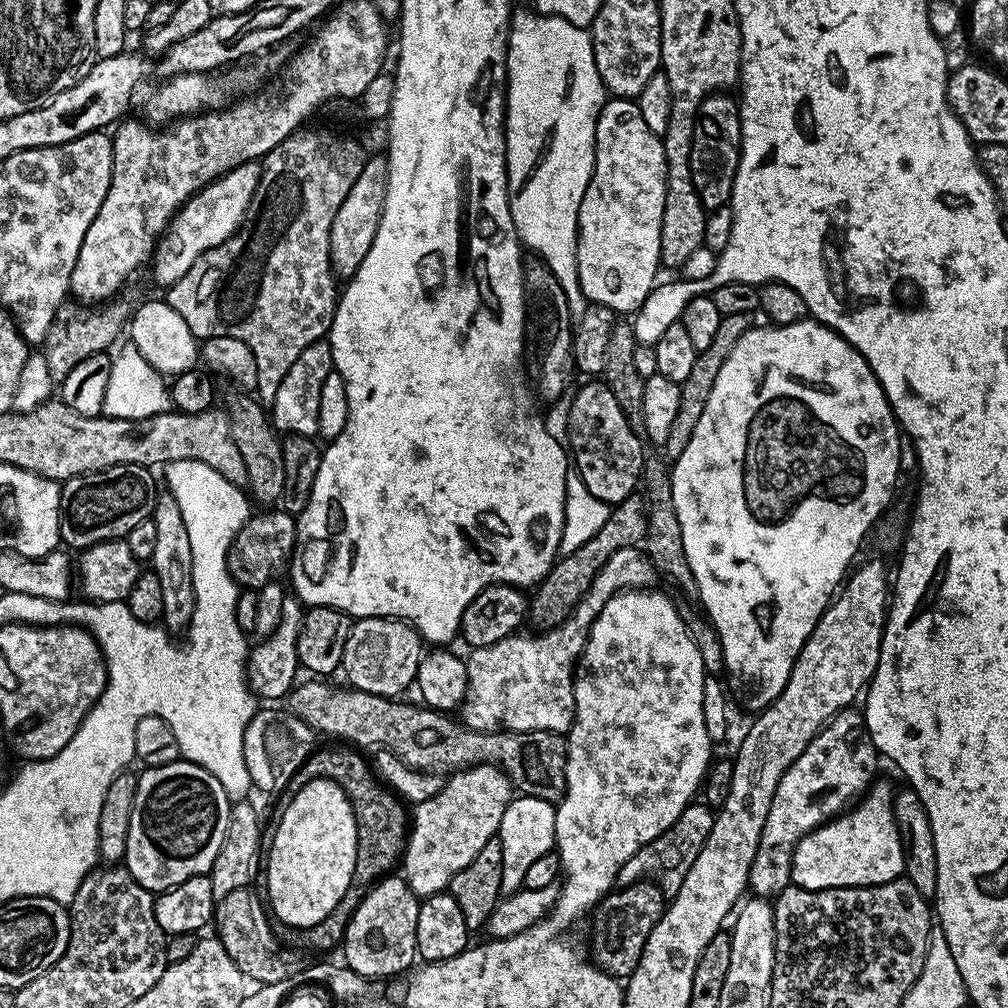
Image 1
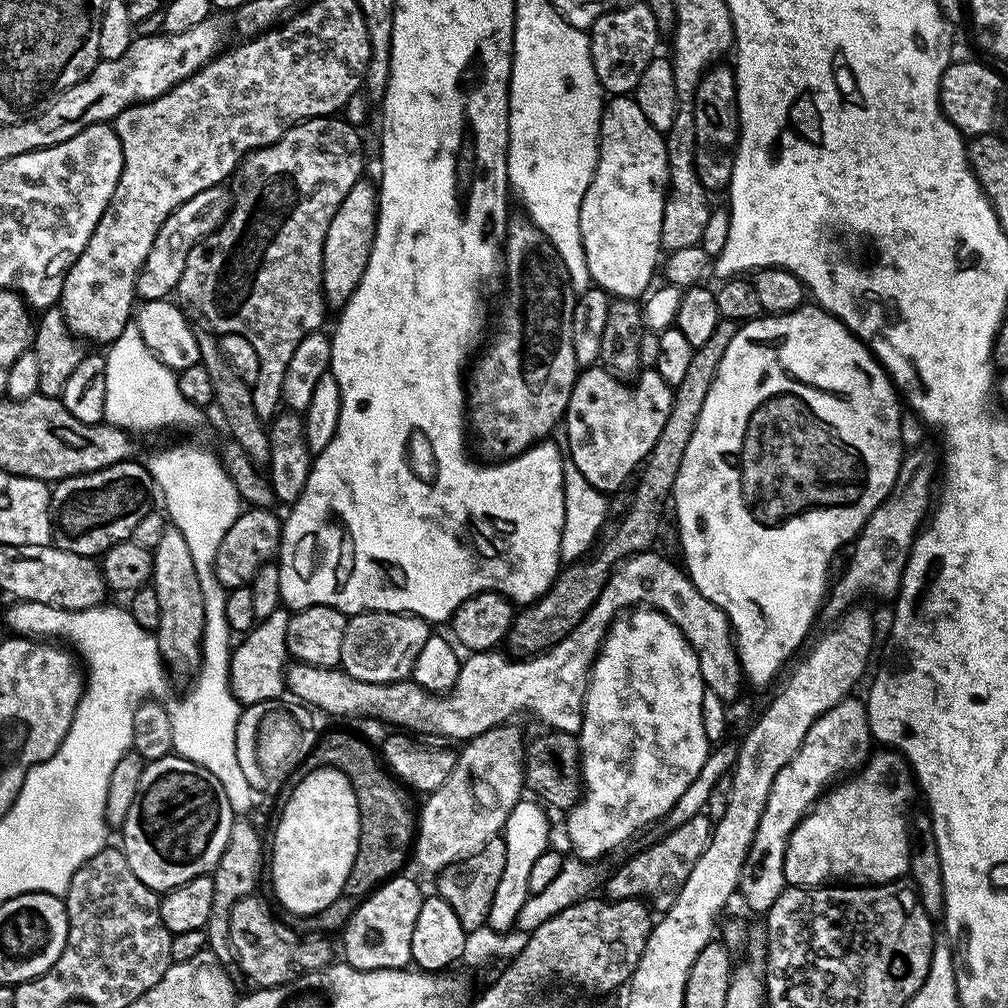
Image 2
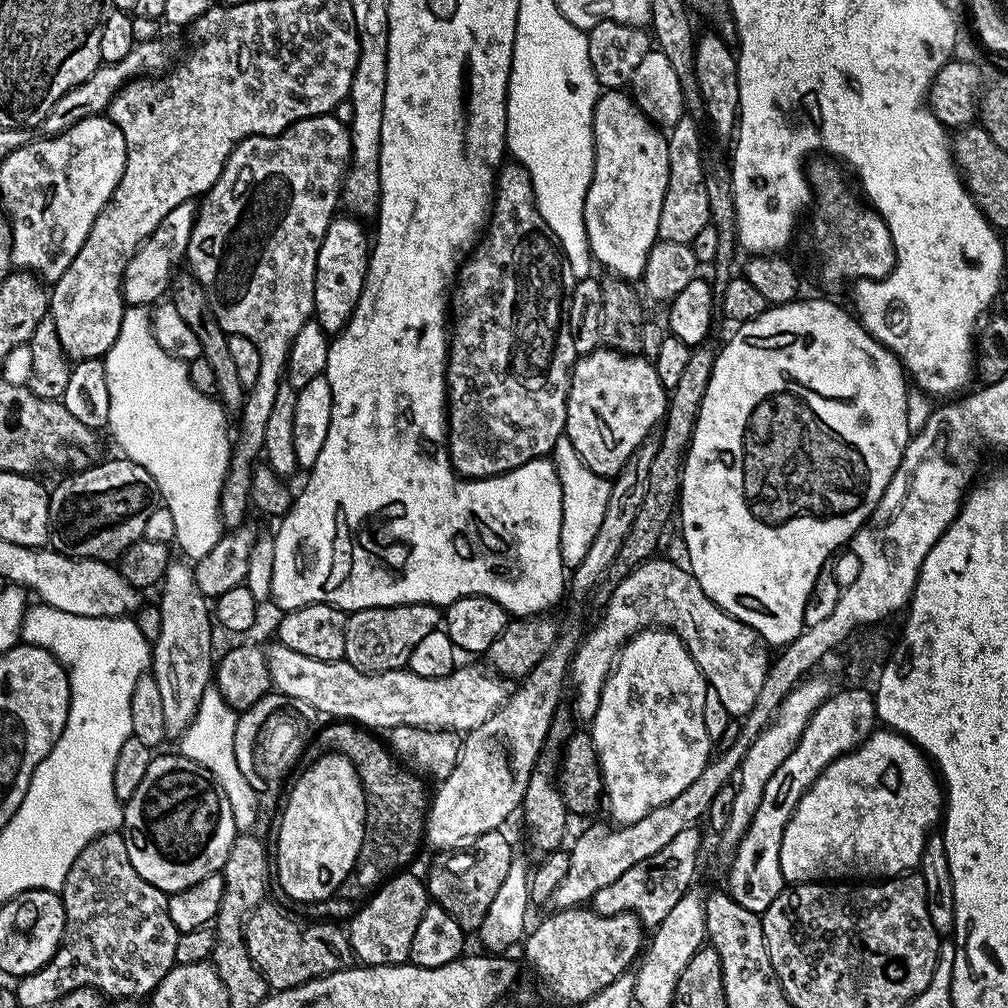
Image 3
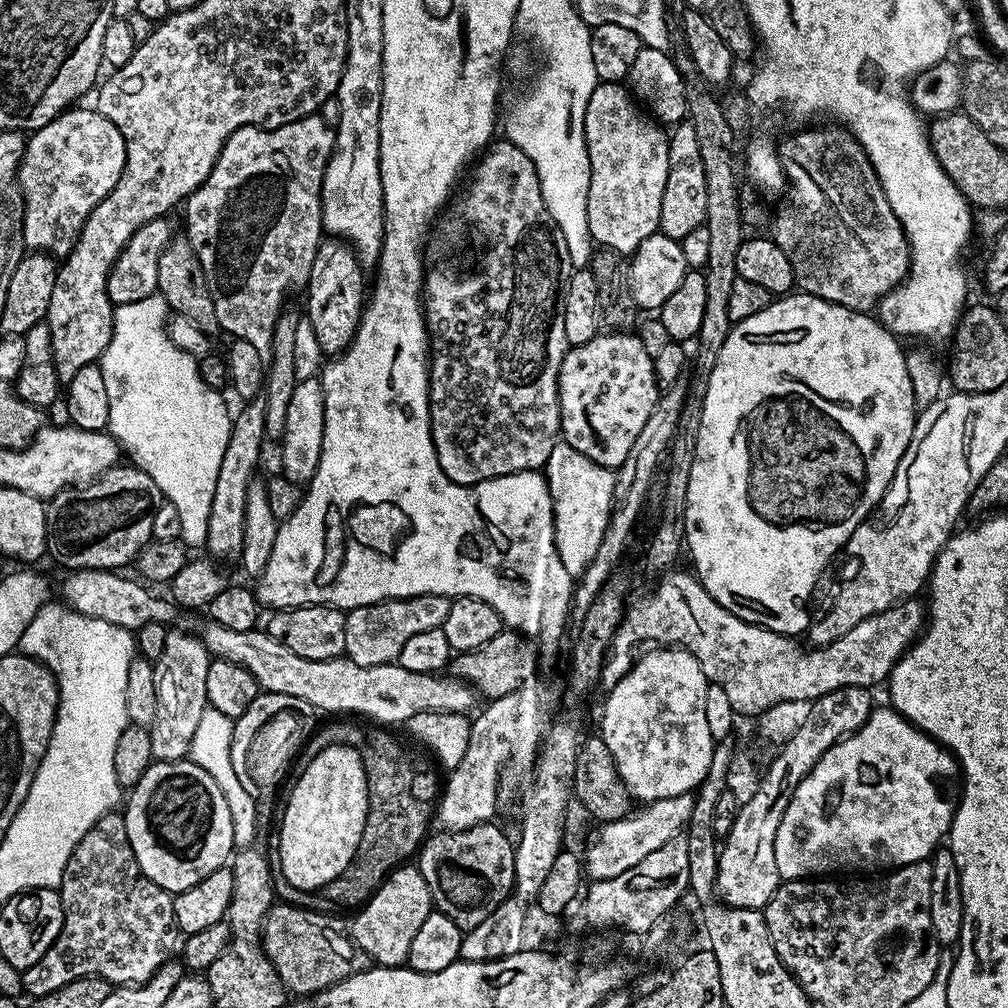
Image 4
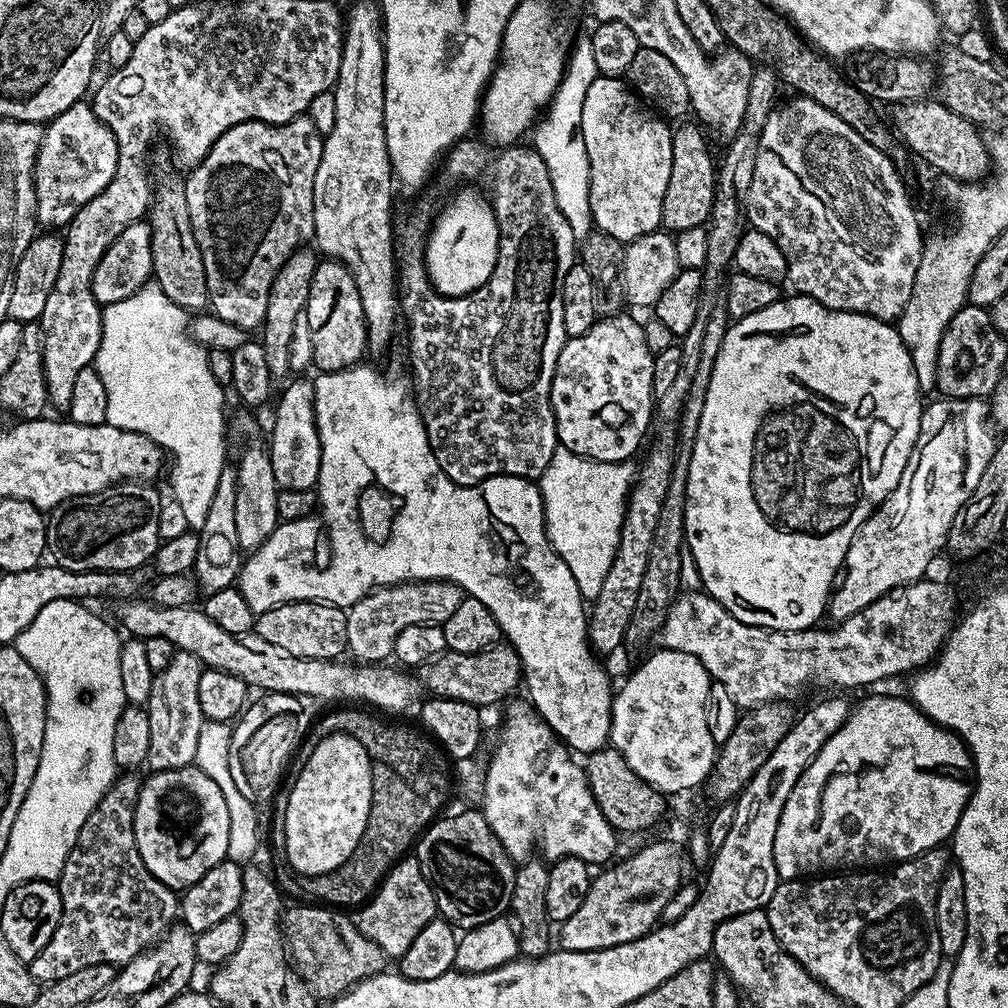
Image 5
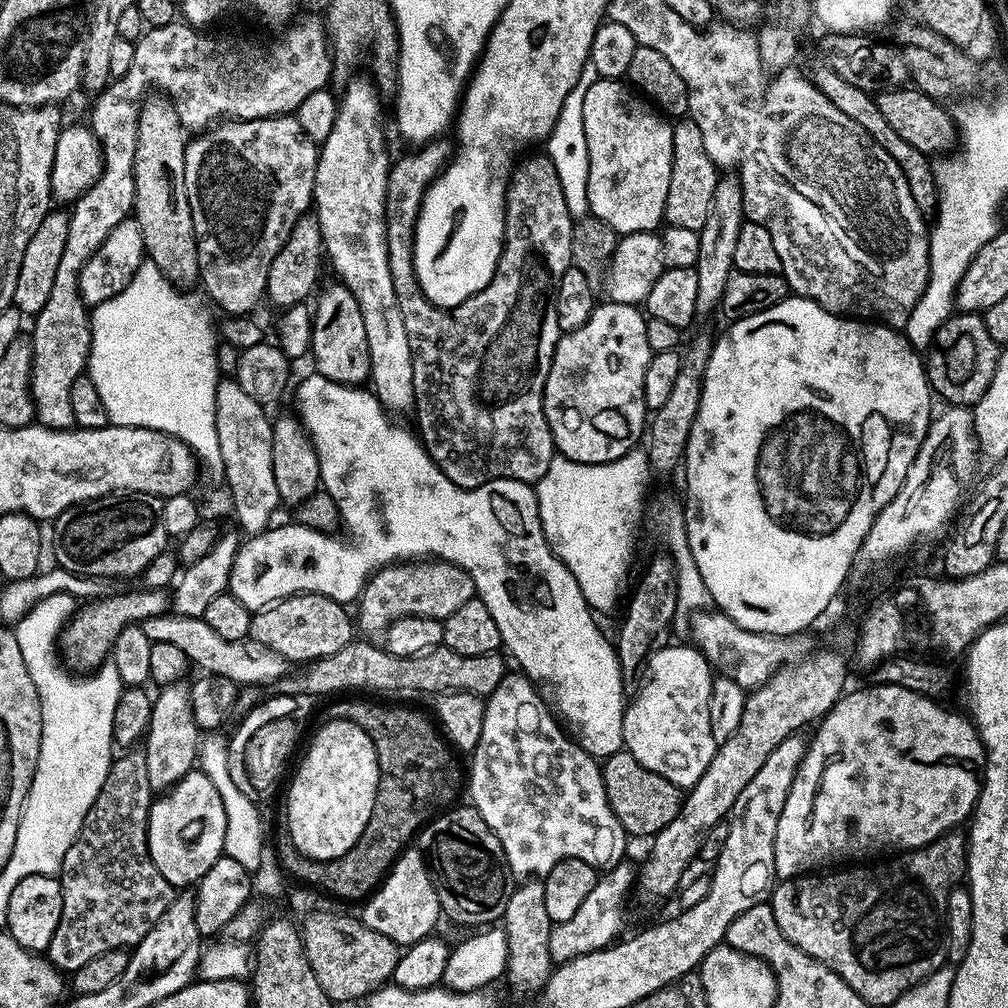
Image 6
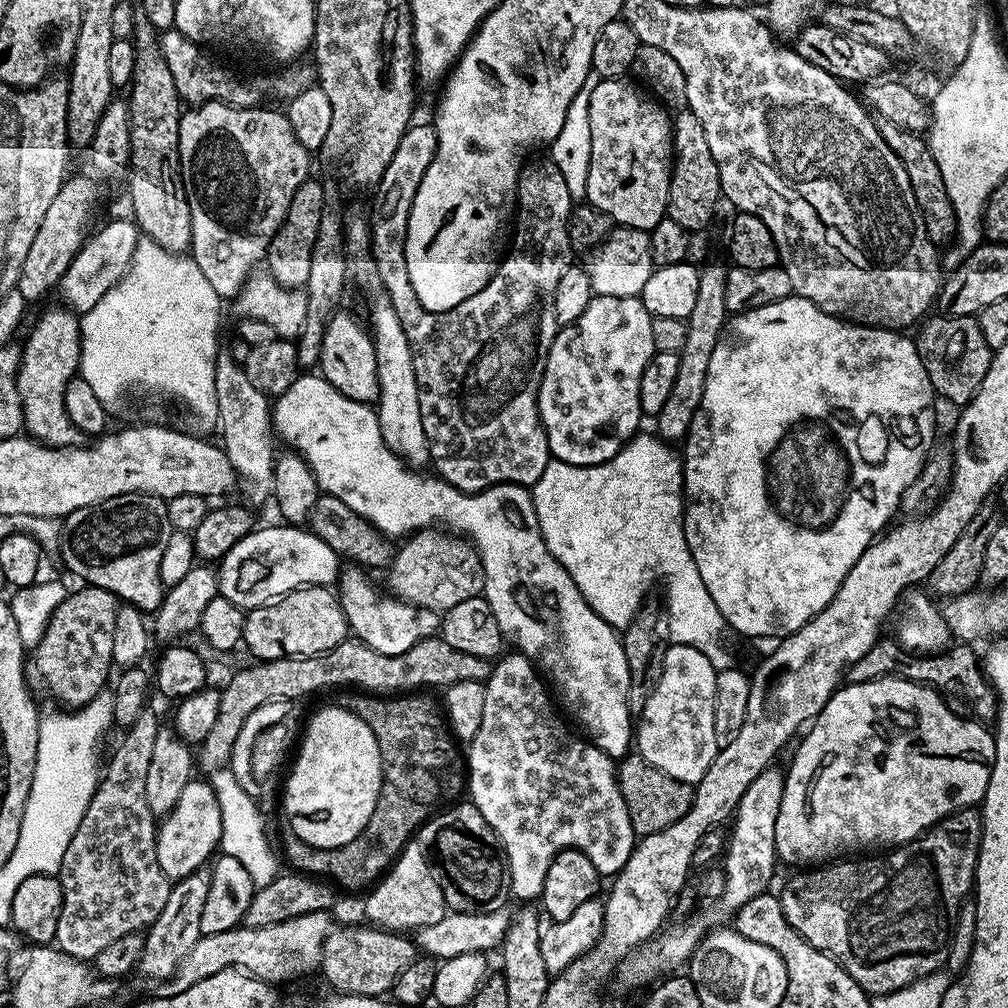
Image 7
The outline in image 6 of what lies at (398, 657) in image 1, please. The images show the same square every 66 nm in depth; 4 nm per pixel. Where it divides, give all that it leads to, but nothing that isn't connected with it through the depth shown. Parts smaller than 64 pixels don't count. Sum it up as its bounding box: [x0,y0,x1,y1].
[358,562,476,637]

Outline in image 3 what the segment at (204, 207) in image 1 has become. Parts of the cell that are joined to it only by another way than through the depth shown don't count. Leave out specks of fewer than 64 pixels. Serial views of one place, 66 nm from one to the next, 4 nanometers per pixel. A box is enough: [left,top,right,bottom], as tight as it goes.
[120,200,198,306]

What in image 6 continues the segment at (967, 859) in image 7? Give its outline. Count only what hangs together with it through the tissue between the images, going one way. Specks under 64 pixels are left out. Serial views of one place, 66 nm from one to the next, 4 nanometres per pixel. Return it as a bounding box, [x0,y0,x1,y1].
[770,830,968,1006]

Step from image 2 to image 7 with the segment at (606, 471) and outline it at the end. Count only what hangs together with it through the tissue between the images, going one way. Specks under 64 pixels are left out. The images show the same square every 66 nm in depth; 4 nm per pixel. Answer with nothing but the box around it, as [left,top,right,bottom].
[536,295,656,466]

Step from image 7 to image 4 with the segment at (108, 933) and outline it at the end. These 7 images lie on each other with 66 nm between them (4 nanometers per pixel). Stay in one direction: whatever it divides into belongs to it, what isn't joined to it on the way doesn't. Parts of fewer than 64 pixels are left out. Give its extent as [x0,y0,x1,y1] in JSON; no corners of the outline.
[22,811,178,997]

